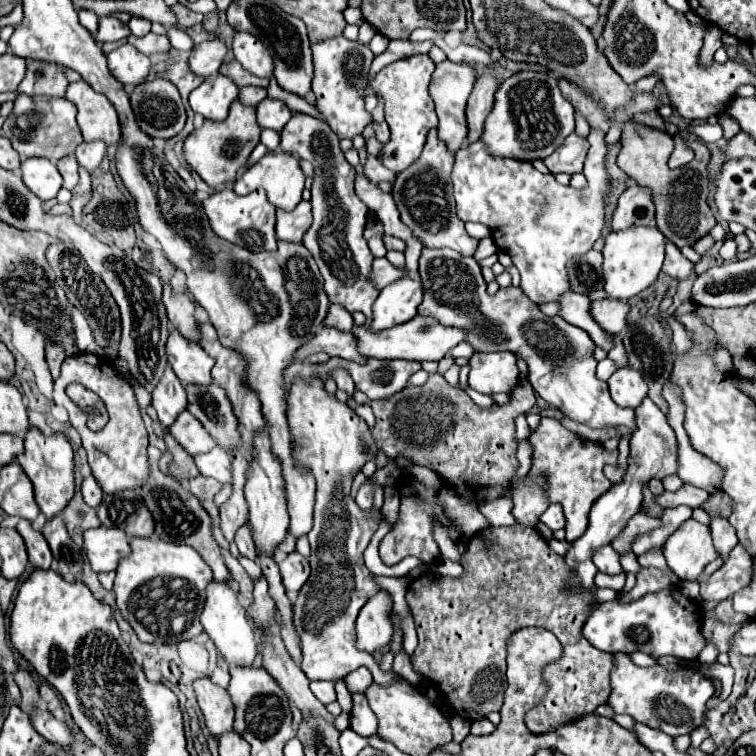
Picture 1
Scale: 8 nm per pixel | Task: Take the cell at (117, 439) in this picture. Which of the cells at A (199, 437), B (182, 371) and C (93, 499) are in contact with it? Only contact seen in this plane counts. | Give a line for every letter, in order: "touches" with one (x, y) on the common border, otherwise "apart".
A: apart
B: apart
C: touches (98, 484)

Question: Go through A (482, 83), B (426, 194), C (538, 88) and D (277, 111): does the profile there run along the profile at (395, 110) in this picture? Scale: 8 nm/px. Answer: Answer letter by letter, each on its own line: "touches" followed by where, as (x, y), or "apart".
A: apart
B: touches (420, 152)
C: apart
D: apart

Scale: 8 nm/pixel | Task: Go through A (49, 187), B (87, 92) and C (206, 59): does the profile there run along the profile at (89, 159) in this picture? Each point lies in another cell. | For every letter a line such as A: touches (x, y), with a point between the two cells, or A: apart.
A: apart
B: touches (96, 140)
C: apart

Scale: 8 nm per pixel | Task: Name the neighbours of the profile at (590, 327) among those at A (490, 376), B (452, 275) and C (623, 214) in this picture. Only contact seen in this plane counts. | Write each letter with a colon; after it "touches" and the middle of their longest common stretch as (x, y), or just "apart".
A: apart
B: touches (579, 328)
C: apart

